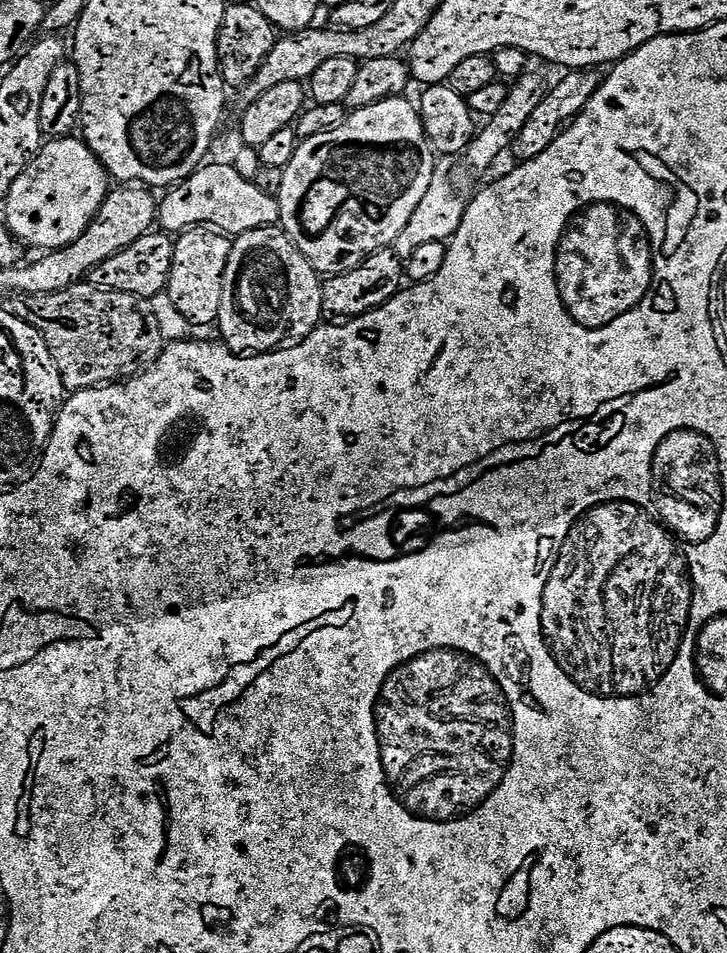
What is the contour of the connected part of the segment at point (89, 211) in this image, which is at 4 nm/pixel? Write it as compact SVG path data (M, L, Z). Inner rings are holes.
M52 138L33 156L26 170L14 182L8 199L3 205L6 227L21 245L40 250L59 250L73 244L92 225L92 219L100 212L102 202L110 191L110 177L104 163L93 154L83 139Z

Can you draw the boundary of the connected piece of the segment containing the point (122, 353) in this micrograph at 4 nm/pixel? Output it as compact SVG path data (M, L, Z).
M91 282L72 284L54 294L13 295L6 307L42 334L69 393L135 378L155 364L166 347L149 301L96 288Z

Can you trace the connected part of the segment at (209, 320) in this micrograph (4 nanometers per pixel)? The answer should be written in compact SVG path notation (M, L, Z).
M197 226L181 232L174 240L174 266L170 266L167 294L170 302L192 325L215 325L223 306L222 290L228 259L232 253L232 240L225 233L208 226Z

